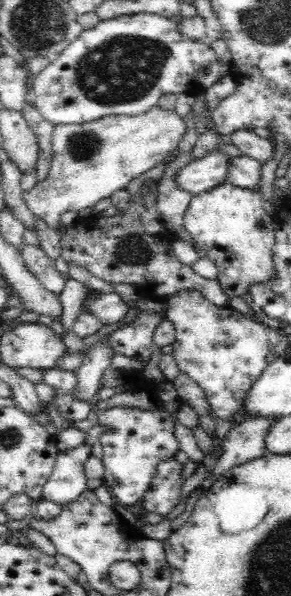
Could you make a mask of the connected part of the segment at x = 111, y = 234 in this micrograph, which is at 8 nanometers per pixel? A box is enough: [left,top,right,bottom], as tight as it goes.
[59,180,229,307]

